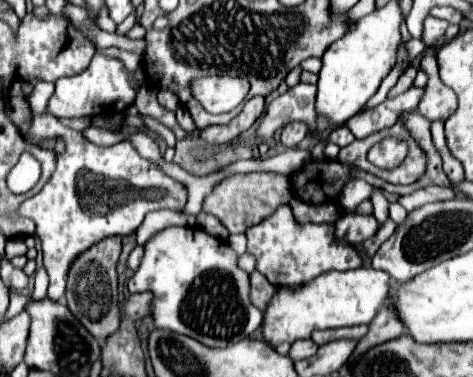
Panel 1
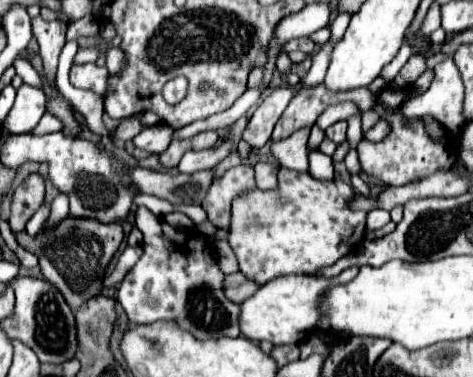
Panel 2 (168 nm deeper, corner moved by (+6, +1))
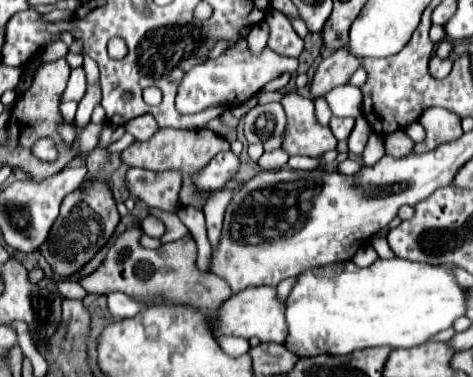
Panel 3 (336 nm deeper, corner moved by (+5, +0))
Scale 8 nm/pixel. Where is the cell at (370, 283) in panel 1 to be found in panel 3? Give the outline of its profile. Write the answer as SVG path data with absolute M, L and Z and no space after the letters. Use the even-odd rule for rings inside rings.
M258 286L258 288L246 288L246 290L238 292L238 294L234 294L226 304L220 306L218 312L212 314L212 320L214 320L214 316L220 318L220 330L224 334L240 336L240 338L246 338L246 340L256 336L256 338L260 338L260 342L278 342L278 344L282 344L286 340L286 316L284 316L284 312L286 312L286 300L278 298L276 288Z

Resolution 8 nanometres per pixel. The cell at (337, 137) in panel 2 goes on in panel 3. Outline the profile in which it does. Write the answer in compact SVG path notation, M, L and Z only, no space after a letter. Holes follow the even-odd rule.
M332 118L330 130L336 136L336 140L346 140L354 128L354 118Z

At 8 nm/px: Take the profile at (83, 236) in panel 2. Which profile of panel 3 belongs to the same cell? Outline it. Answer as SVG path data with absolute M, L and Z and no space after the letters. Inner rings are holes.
M90 180L84 192L72 192L64 198L60 206L60 216L56 218L50 236L44 240L38 252L46 258L54 274L58 274L60 278L70 278L72 274L80 272L106 246L118 222L120 214L116 210L110 186L104 180Z

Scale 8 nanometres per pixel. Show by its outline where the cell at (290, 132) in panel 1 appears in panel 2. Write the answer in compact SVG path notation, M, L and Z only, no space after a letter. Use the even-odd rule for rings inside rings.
M323 83L315 87L301 87L291 99L281 119L277 121L271 139L279 141L289 137L297 129L303 129L307 125L311 127L317 121L317 117L325 111L325 107L341 101L355 101L361 107L361 111L367 111L373 107L375 95L369 91L369 87L359 87L351 91L331 91Z

